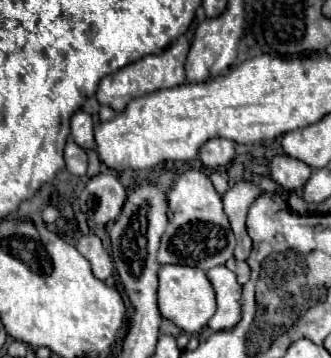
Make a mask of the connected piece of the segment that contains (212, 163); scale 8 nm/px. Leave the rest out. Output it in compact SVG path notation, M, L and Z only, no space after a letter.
M213 138L213 140L207 140L201 150L199 150L199 156L201 156L201 162L207 166L207 168L219 168L219 166L227 166L231 162L235 154L235 146L231 140L225 140L225 138Z

